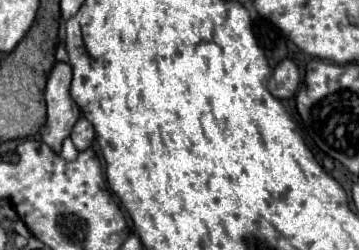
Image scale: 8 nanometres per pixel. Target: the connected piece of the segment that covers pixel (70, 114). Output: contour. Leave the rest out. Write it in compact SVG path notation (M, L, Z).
M55 62L45 88L47 124L41 134L43 142L49 144L55 152L61 152L63 140L71 134L73 124L81 116L79 106L69 96L69 86L71 86L71 66L67 62Z

